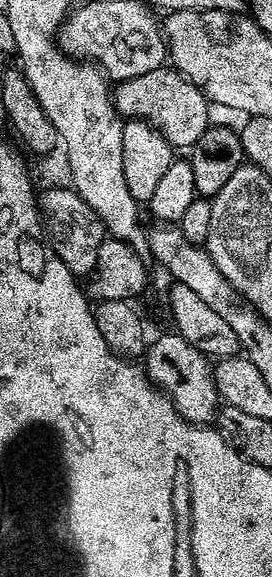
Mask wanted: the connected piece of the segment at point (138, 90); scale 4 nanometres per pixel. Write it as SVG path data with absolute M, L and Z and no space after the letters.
M164 65L131 80L116 82L113 87L115 110L124 120L144 119L156 127L176 149L191 149L210 124L209 100L203 91L174 66Z

